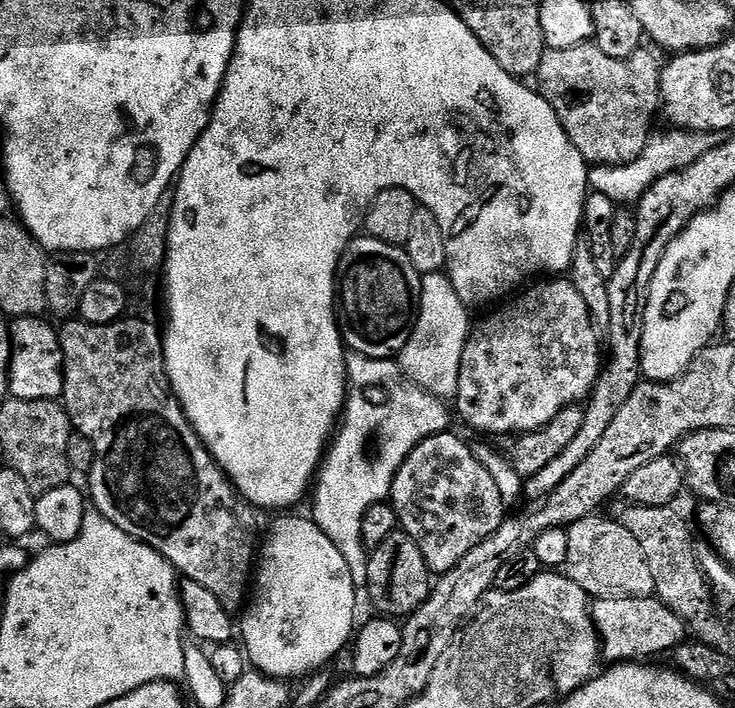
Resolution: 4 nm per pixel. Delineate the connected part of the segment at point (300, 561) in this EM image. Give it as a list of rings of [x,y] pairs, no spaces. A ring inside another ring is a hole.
[[[280,514],[276,521],[272,524],[272,529],[267,529],[266,535],[262,540],[262,547],[258,552],[258,567],[254,572],[254,587],[250,592],[250,603],[243,609],[242,616],[245,620],[238,624],[238,632],[244,635],[243,651],[246,653],[247,659],[250,661],[251,667],[263,672],[267,676],[276,677],[279,680],[291,681],[291,676],[307,677],[309,674],[315,674],[335,658],[336,652],[340,651],[344,646],[349,645],[353,639],[354,629],[357,627],[356,620],[356,592],[358,585],[354,582],[354,578],[350,574],[350,566],[346,562],[346,558],[342,558],[342,554],[338,554],[338,546],[334,546],[334,542],[330,542],[330,538],[326,538],[326,534],[322,534],[322,530],[318,530],[318,526],[307,515],[292,516],[296,514]]]

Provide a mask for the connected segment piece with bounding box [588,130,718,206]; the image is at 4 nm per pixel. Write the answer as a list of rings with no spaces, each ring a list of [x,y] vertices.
[[[667,131],[661,136],[653,135],[648,141],[646,150],[642,150],[637,160],[631,160],[628,164],[595,165],[588,174],[589,189],[598,194],[606,194],[606,198],[610,198],[618,206],[635,205],[658,178],[690,166],[718,143],[717,133],[714,132]]]

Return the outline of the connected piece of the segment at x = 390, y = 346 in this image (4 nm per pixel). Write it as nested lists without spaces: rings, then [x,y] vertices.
[[[367,234],[357,235],[355,240],[351,240],[340,255],[338,269],[338,323],[345,345],[352,352],[362,354],[366,358],[387,360],[399,357],[416,322],[420,302],[420,280],[420,273],[414,270],[414,266],[410,266],[410,258],[405,254],[403,247],[378,242],[378,238]]]

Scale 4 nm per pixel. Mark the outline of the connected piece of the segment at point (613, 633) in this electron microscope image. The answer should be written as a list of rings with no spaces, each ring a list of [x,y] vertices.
[[[655,595],[605,600],[596,598],[591,601],[590,607],[596,633],[600,635],[603,659],[612,664],[644,662],[663,652],[671,653],[679,644],[685,643],[686,629],[682,618]]]

